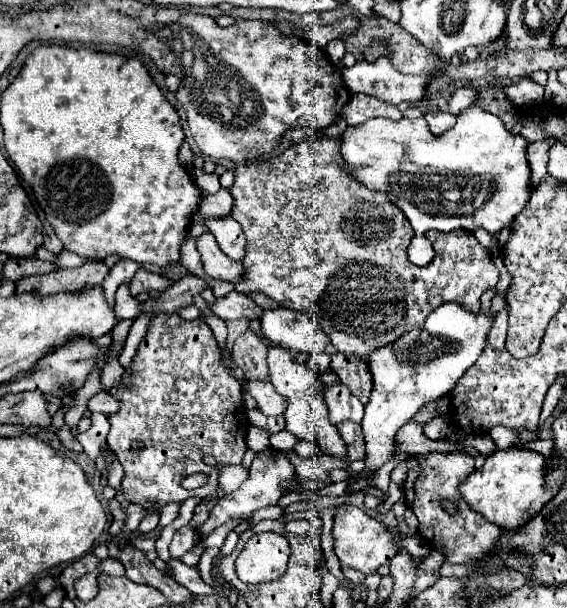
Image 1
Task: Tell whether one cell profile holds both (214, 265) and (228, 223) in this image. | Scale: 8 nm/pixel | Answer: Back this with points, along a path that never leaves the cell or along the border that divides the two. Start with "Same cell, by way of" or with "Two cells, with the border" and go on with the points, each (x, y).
Two cells, with the border (208, 231), (215, 236), (221, 250), (229, 258), (238, 263), (241, 262)

